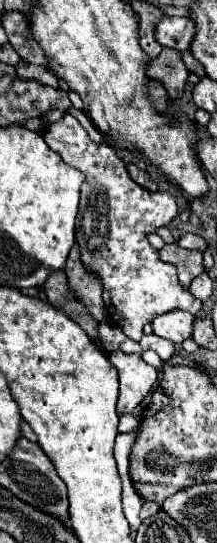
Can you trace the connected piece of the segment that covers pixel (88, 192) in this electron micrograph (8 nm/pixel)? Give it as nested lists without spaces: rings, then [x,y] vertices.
[[[63,115],[63,119],[59,119],[57,123],[51,123],[43,131],[43,139],[47,141],[47,145],[55,153],[61,155],[61,159],[67,165],[85,173],[85,183],[81,185],[81,201],[79,201],[79,213],[77,213],[77,225],[75,225],[75,239],[79,245],[81,263],[87,267],[87,271],[97,275],[97,279],[103,285],[103,303],[107,307],[111,321],[129,339],[141,341],[143,325],[149,323],[151,319],[155,319],[157,315],[163,315],[167,311],[175,311],[175,309],[189,311],[189,313],[197,315],[201,311],[201,301],[195,299],[191,295],[191,291],[187,291],[179,285],[175,265],[163,263],[159,259],[157,249],[153,249],[151,243],[147,241],[149,233],[155,233],[155,229],[159,229],[159,227],[167,227],[175,219],[177,203],[175,203],[173,195],[167,191],[151,193],[151,191],[143,189],[141,185],[137,185],[129,177],[127,165],[117,155],[117,149],[107,145],[107,143],[93,143],[89,139],[87,131],[81,127],[81,123],[71,115]]]

